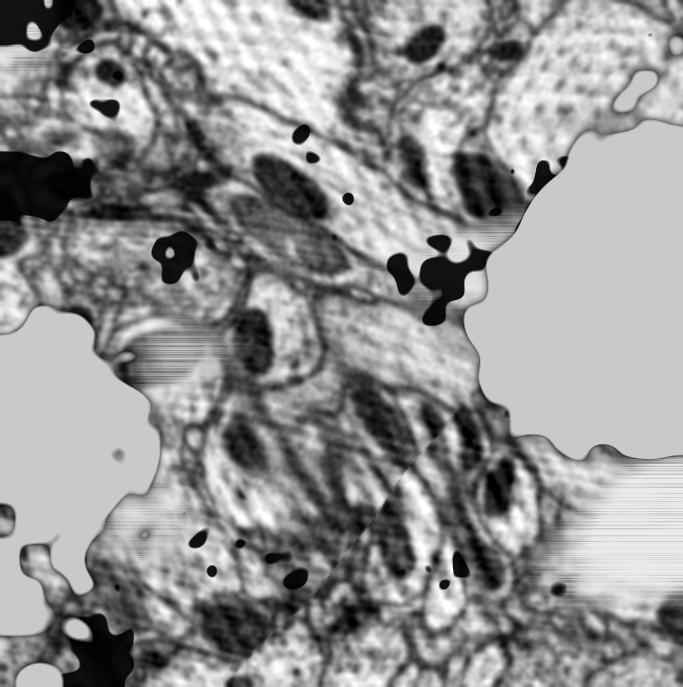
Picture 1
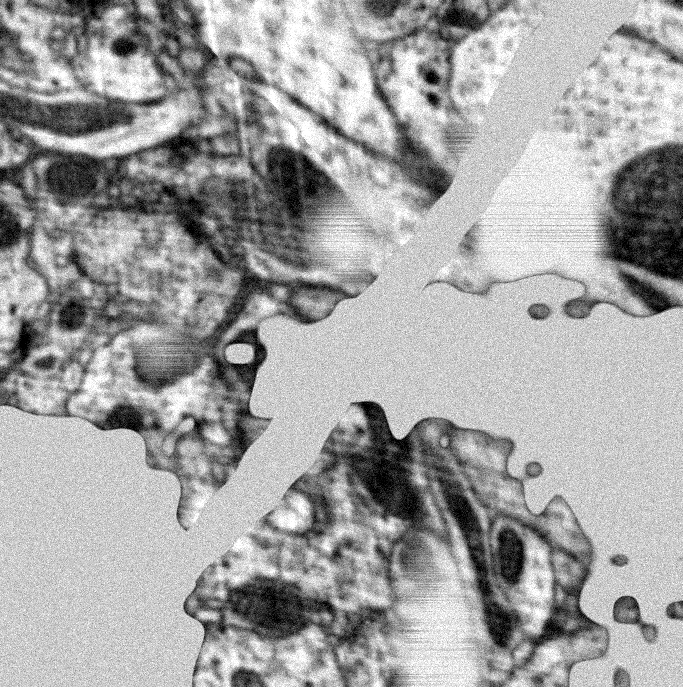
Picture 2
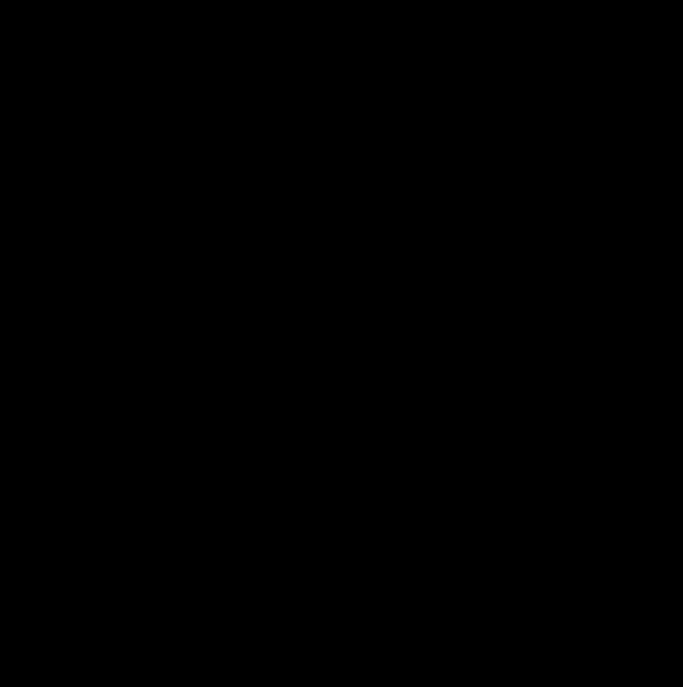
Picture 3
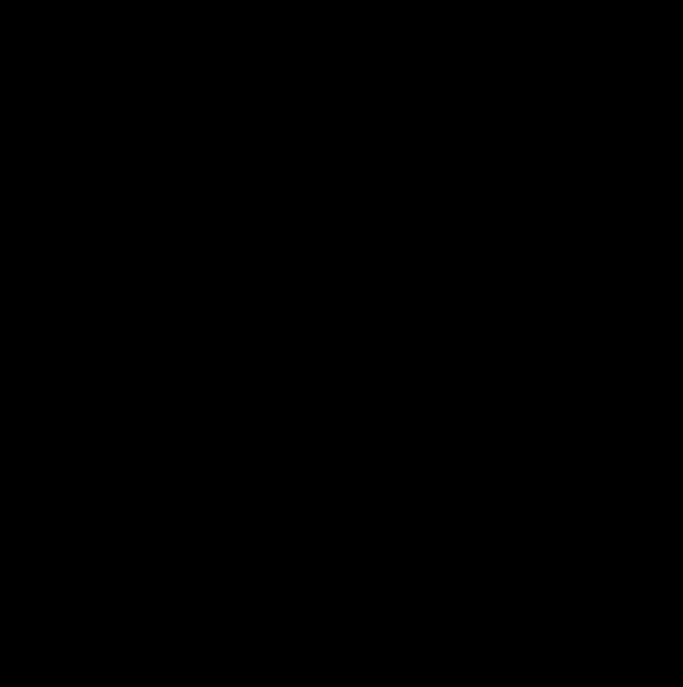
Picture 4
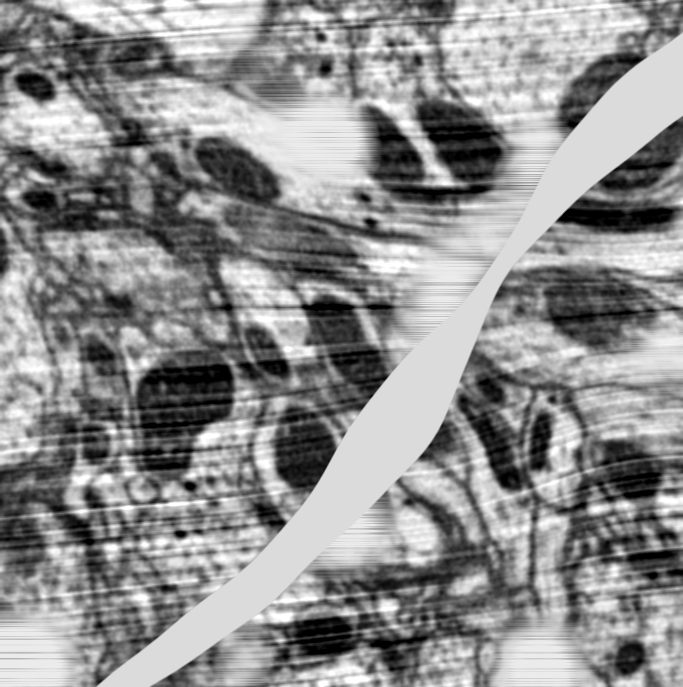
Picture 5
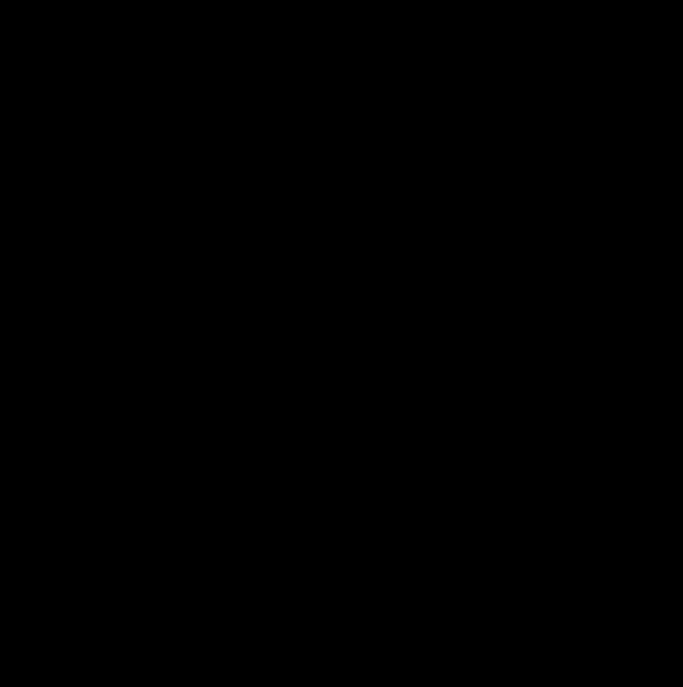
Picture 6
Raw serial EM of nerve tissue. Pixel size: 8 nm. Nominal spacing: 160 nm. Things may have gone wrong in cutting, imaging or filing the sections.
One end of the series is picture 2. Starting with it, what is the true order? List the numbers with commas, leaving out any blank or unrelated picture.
2, 1, 5

